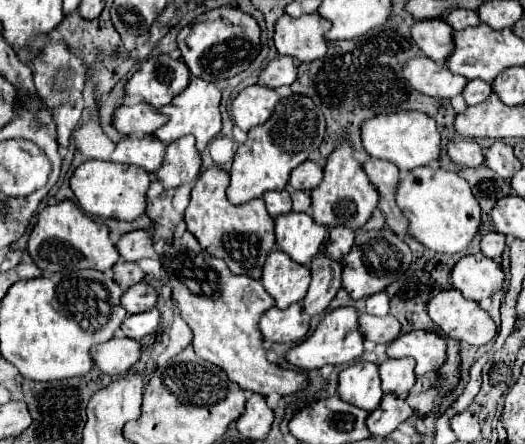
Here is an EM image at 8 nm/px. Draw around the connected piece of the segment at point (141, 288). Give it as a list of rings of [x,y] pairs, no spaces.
[[[137,283],[133,287],[129,287],[123,297],[121,297],[121,305],[127,309],[127,313],[135,315],[135,313],[143,313],[149,311],[157,305],[157,291],[149,285],[149,283]]]

